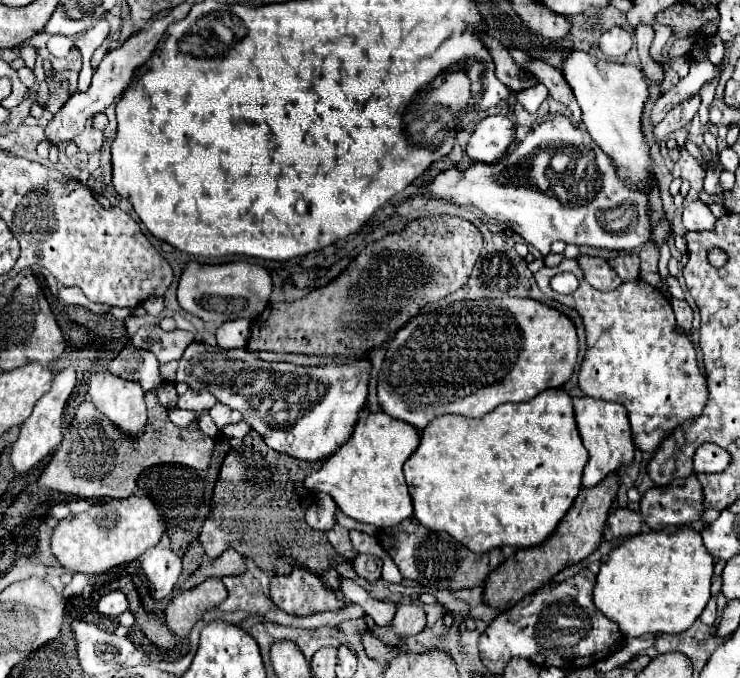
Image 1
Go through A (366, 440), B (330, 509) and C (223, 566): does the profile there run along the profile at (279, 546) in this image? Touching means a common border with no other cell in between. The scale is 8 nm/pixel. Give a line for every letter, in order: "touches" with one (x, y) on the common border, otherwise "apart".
A: touches (307, 476)
B: touches (305, 517)
C: touches (225, 550)

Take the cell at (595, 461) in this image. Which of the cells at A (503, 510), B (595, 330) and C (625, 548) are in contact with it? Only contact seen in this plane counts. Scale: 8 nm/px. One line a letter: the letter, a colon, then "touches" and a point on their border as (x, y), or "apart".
A: touches (582, 441)
B: touches (624, 408)
C: apart

